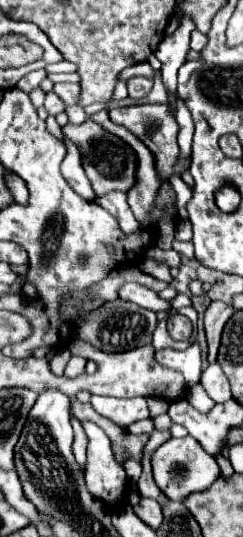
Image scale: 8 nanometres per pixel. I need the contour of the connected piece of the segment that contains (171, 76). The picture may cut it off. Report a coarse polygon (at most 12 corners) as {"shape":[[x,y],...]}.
{"shape":[[181,18],[181,28],[165,36],[155,52],[169,96],[177,112],[177,70],[185,64],[195,24]]}

